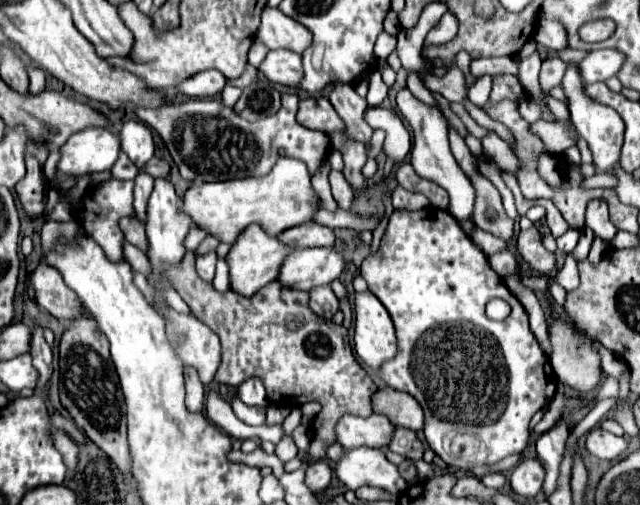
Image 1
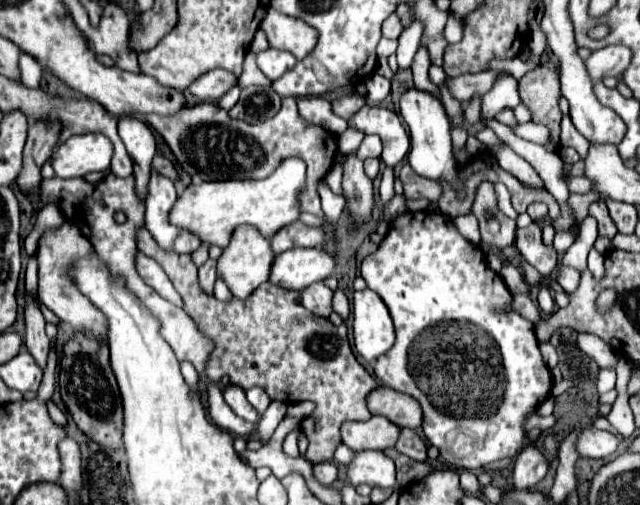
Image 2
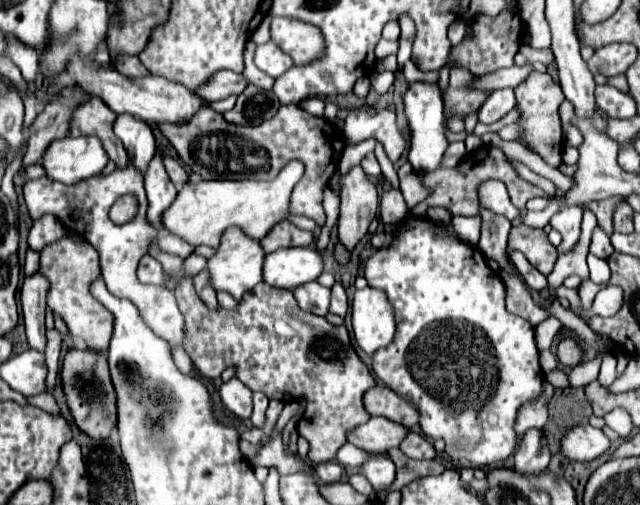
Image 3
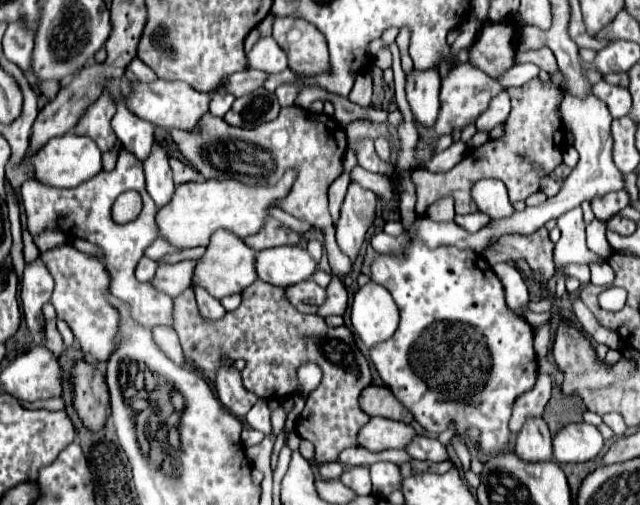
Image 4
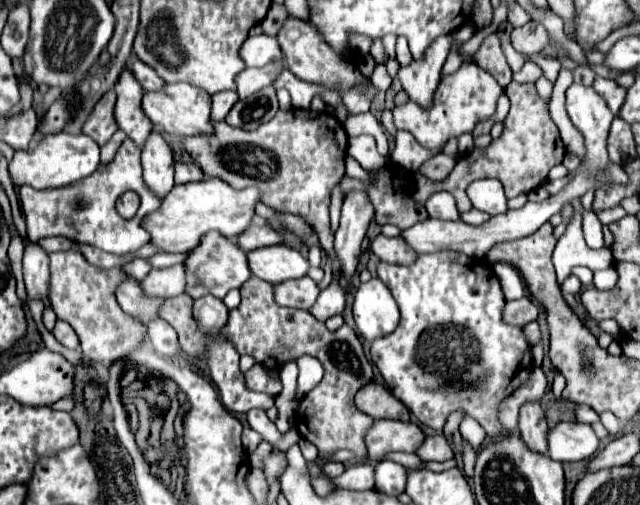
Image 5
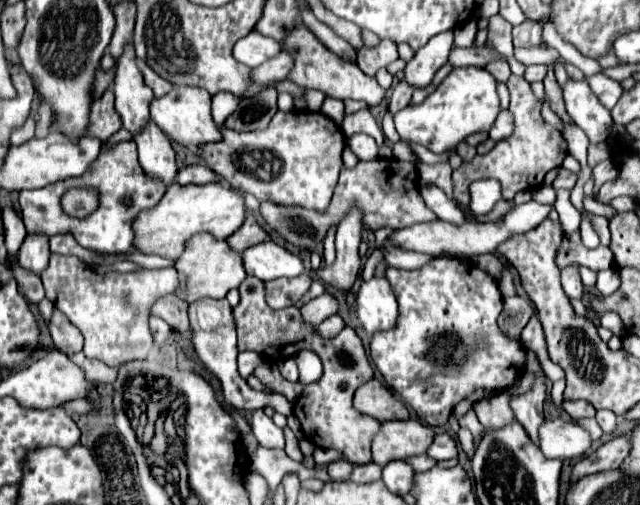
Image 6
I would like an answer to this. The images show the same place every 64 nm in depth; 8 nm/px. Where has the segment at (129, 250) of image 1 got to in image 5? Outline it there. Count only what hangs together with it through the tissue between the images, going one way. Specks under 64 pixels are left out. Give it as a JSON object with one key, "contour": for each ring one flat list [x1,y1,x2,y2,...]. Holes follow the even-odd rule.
{"contour":[[136,258,136,260,132,260,132,262,128,262,128,264,124,264,124,270,130,274,130,276,134,276,136,280,142,280,148,272,150,272,150,264,146,262,146,260,142,260,142,258]]}

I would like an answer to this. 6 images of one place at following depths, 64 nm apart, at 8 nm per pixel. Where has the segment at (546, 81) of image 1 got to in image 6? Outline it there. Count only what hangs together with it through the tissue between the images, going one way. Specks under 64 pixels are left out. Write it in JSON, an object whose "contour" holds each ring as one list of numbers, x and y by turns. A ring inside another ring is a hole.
{"contour":[[512,74,510,80,506,82,506,86,510,90,510,112,514,114,514,124,516,124,514,134,510,138,498,142,494,146,494,150,488,152,486,156,476,156,474,160,464,162,452,174,454,196,456,196,456,200,462,206,468,206,468,202,470,202,468,188,470,188,470,184,474,180,488,180,488,178,498,180,500,186,502,186,502,198,512,200,518,190,534,190,534,188,538,188,542,184,544,176,552,168,560,166,562,160,564,160,564,156,568,154,564,136,554,126,550,126,548,122,544,122,544,118,540,116,542,104,532,94,530,84,524,78]]}

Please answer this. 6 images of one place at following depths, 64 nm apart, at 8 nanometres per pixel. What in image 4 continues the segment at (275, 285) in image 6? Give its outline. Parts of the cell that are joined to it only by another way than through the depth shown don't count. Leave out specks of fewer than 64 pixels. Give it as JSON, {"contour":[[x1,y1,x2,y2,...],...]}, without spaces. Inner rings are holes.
{"contour":[[304,280,302,284,292,284,290,288,284,288,284,292,286,292,286,300,290,300,290,304,304,314,316,314,318,306,326,298,326,290,322,286,318,286,314,280]]}

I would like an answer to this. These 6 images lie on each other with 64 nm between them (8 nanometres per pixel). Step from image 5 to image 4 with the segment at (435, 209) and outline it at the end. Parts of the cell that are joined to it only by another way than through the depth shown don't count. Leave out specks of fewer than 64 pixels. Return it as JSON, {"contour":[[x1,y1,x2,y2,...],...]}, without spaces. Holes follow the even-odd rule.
{"contour":[[444,196,442,200,436,200,426,210,426,216,436,220,436,222,450,222,450,220,454,220,454,216,456,216,456,212,454,212,454,198]]}

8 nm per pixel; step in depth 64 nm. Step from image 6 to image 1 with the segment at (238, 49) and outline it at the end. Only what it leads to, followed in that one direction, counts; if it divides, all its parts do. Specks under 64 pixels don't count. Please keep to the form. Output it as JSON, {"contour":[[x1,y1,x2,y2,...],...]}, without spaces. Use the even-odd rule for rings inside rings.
{"contour":[[290,50,268,52,258,68,270,82,276,84,298,86,298,82,302,80,302,56]]}

